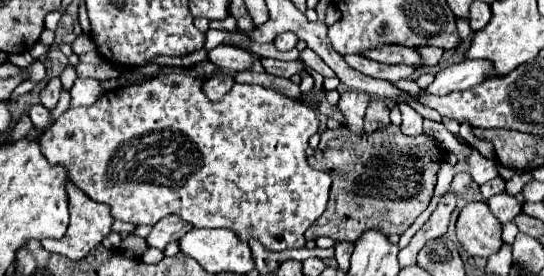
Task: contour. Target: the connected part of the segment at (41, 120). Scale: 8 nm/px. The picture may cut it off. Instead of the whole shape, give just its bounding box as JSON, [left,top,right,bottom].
[29,105,53,133]

